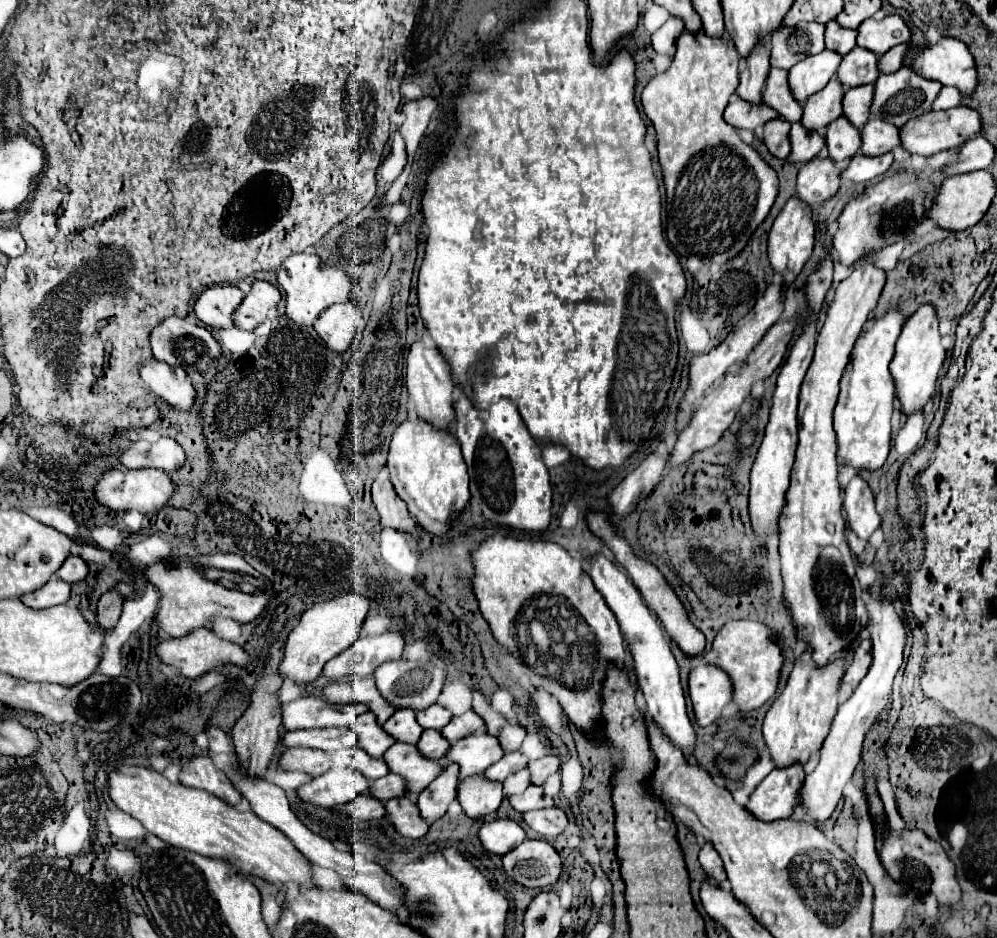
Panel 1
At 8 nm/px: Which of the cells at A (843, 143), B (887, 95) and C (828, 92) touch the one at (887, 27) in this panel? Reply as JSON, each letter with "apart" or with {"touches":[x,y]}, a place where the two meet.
{"A":"apart","B":"apart","C":"apart"}

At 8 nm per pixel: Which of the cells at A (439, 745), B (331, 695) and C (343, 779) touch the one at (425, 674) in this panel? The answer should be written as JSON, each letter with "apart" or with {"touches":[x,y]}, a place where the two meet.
{"A":"apart","B":{"touches":[382,695]},"C":"apart"}

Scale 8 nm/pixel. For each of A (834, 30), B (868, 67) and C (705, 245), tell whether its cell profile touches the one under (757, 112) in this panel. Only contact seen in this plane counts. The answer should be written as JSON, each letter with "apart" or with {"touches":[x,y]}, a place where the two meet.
{"A":"apart","B":"apart","C":{"touches":[724,118]}}

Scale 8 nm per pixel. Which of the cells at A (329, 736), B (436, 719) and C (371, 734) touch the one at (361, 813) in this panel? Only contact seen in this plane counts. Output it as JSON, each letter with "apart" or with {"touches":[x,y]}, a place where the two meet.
{"A":"apart","B":"apart","C":"apart"}

